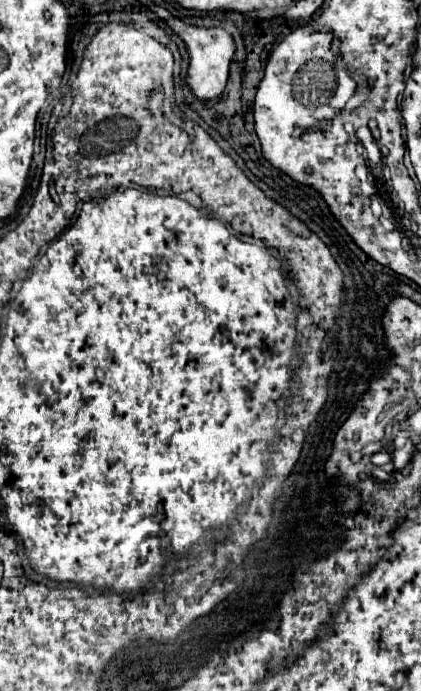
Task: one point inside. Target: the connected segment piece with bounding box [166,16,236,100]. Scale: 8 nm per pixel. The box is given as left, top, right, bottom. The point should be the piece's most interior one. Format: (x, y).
(211, 50)

